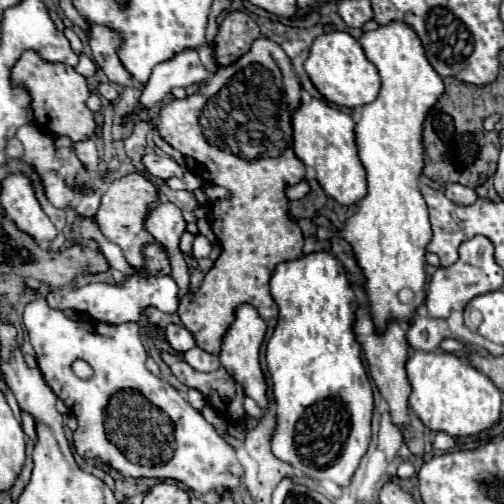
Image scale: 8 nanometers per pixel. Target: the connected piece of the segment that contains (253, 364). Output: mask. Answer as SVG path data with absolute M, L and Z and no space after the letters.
M240 304L234 310L234 322L226 330L226 334L222 338L222 350L218 354L220 364L244 388L244 394L250 396L252 400L256 400L260 404L260 408L266 408L266 404L268 404L268 398L266 398L266 380L264 380L264 374L260 370L260 362L258 362L258 352L260 352L264 334L266 334L266 322L258 314L258 310L252 304Z

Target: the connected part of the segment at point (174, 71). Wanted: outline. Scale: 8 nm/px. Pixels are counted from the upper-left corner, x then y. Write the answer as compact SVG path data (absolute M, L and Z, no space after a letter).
M188 48L180 54L176 54L174 58L158 64L152 70L152 76L146 84L146 88L142 90L140 96L140 106L148 108L154 106L158 102L164 100L166 94L170 94L172 88L176 86L190 86L196 82L204 82L208 80L212 74L204 68L204 64L198 60L198 50Z

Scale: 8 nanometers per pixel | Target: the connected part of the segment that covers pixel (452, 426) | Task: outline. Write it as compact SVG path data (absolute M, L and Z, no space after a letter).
M414 352L406 364L412 394L410 410L422 424L434 432L446 432L452 438L476 436L500 420L500 390L492 380L472 364L448 352Z

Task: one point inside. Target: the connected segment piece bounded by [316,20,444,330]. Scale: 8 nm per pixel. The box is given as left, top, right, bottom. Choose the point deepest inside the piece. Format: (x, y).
(389, 233)

